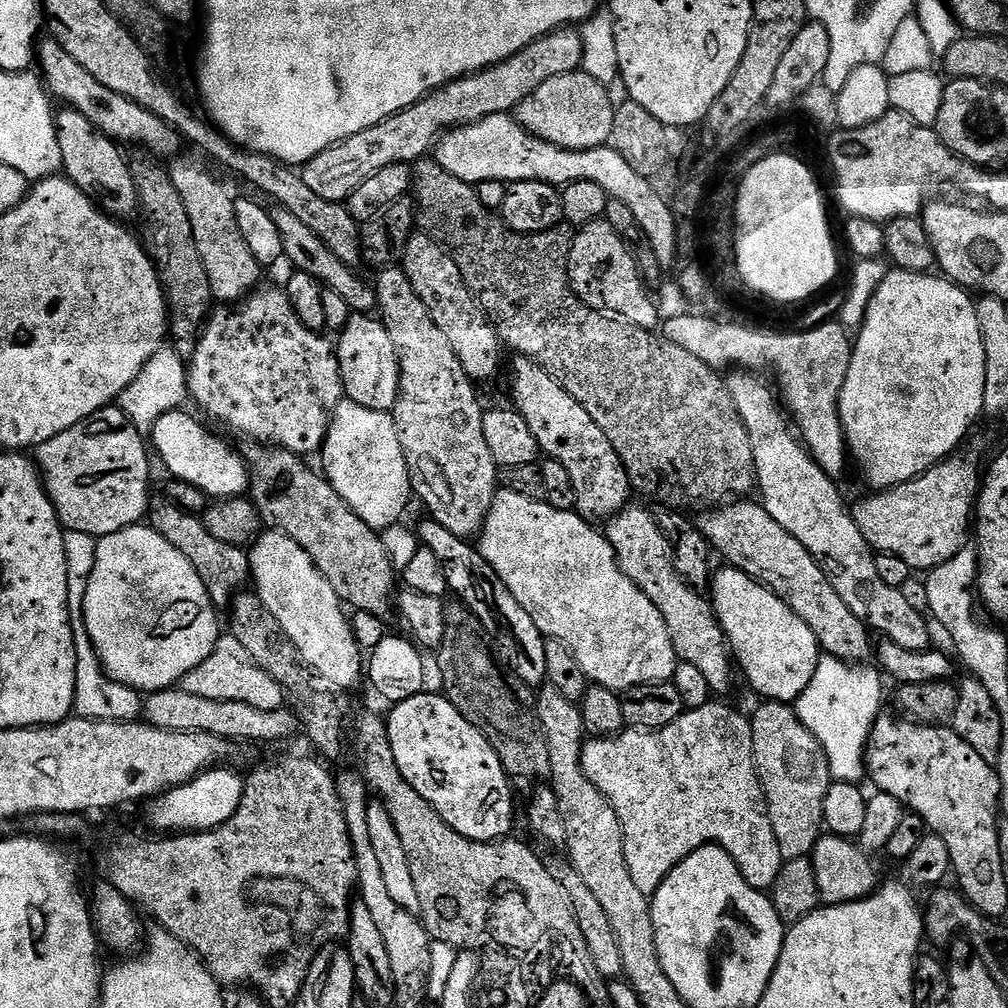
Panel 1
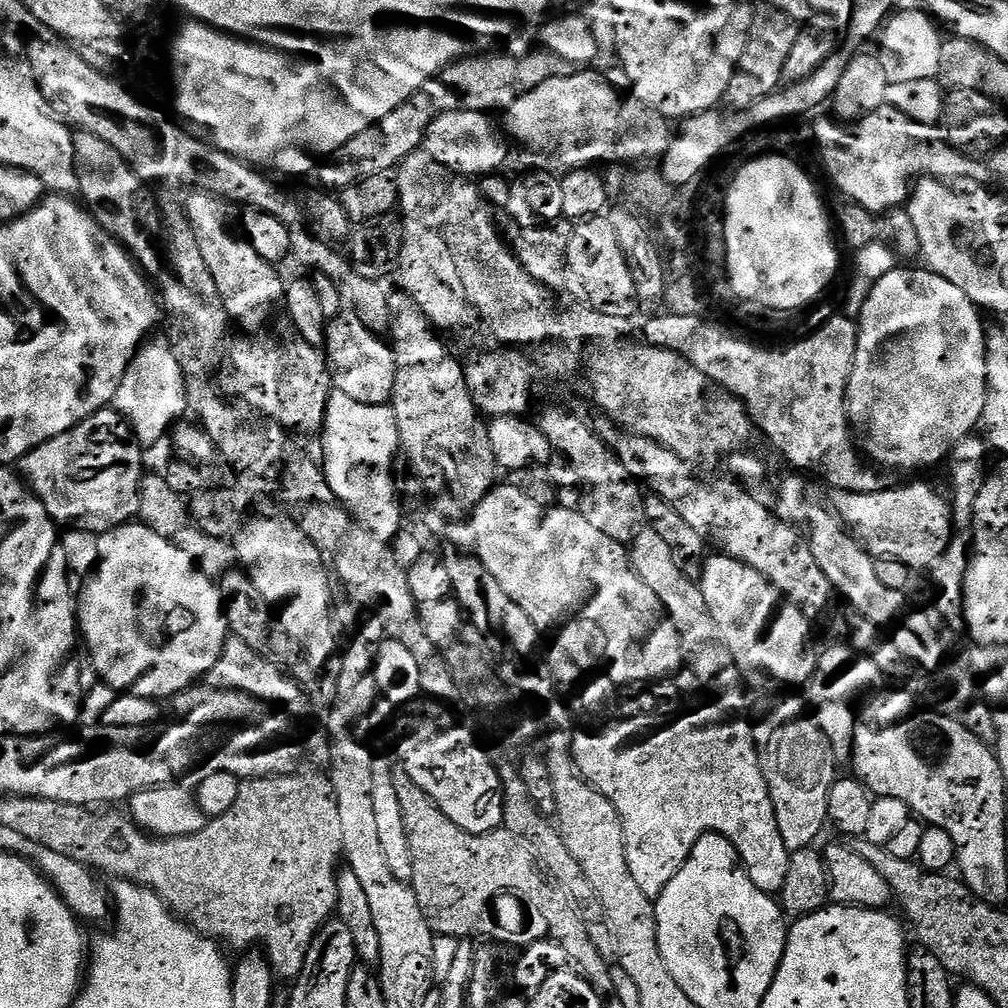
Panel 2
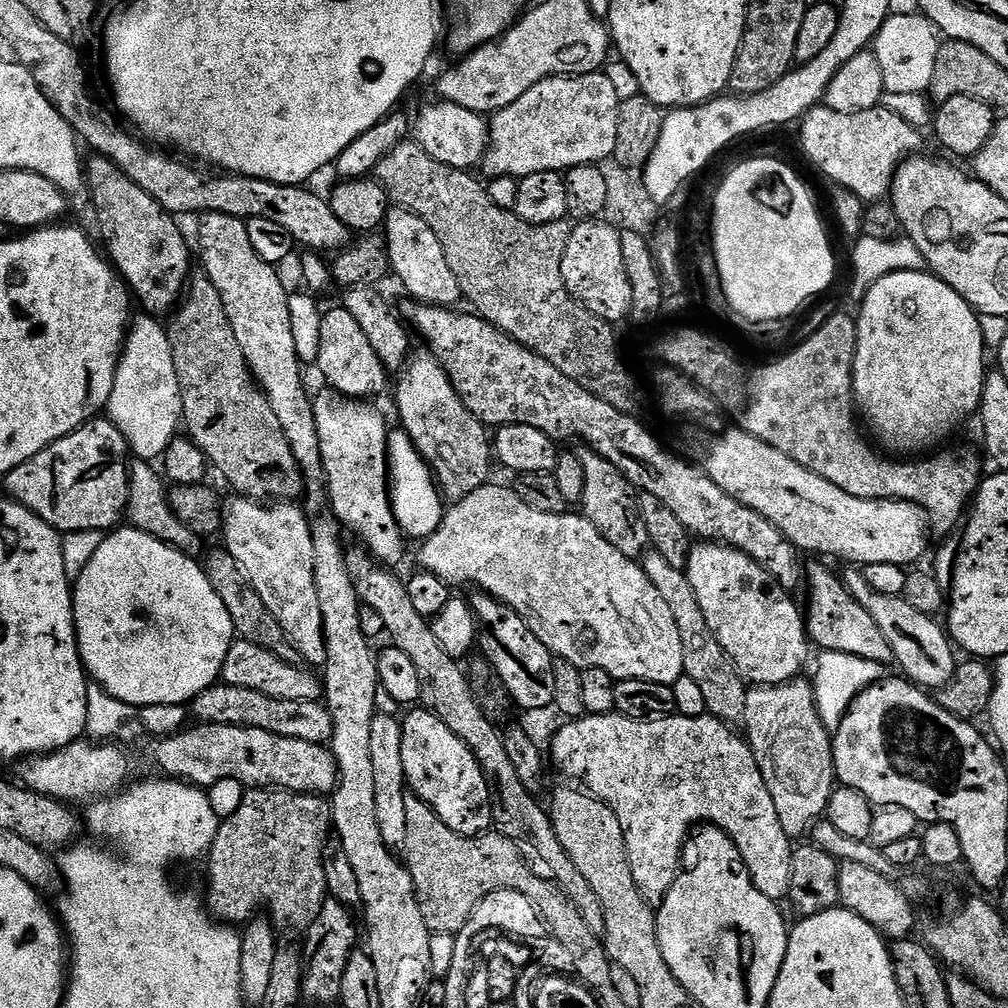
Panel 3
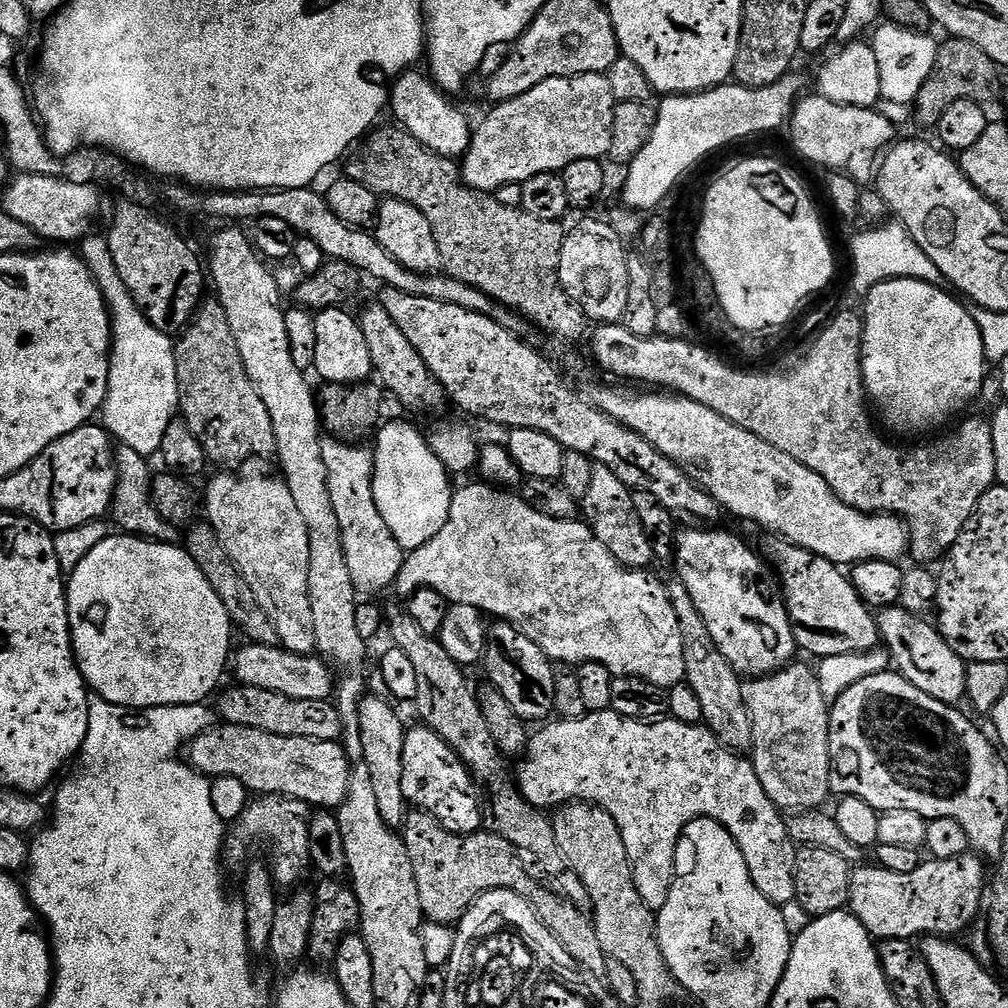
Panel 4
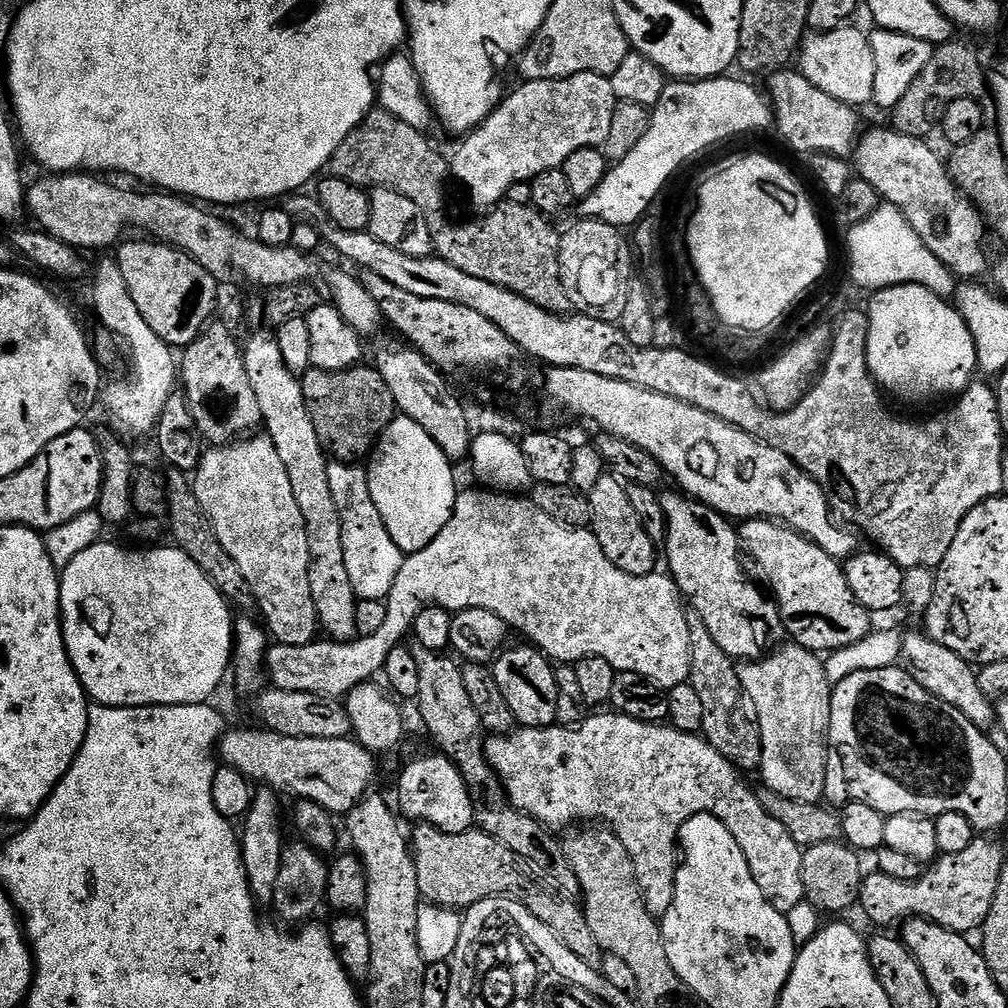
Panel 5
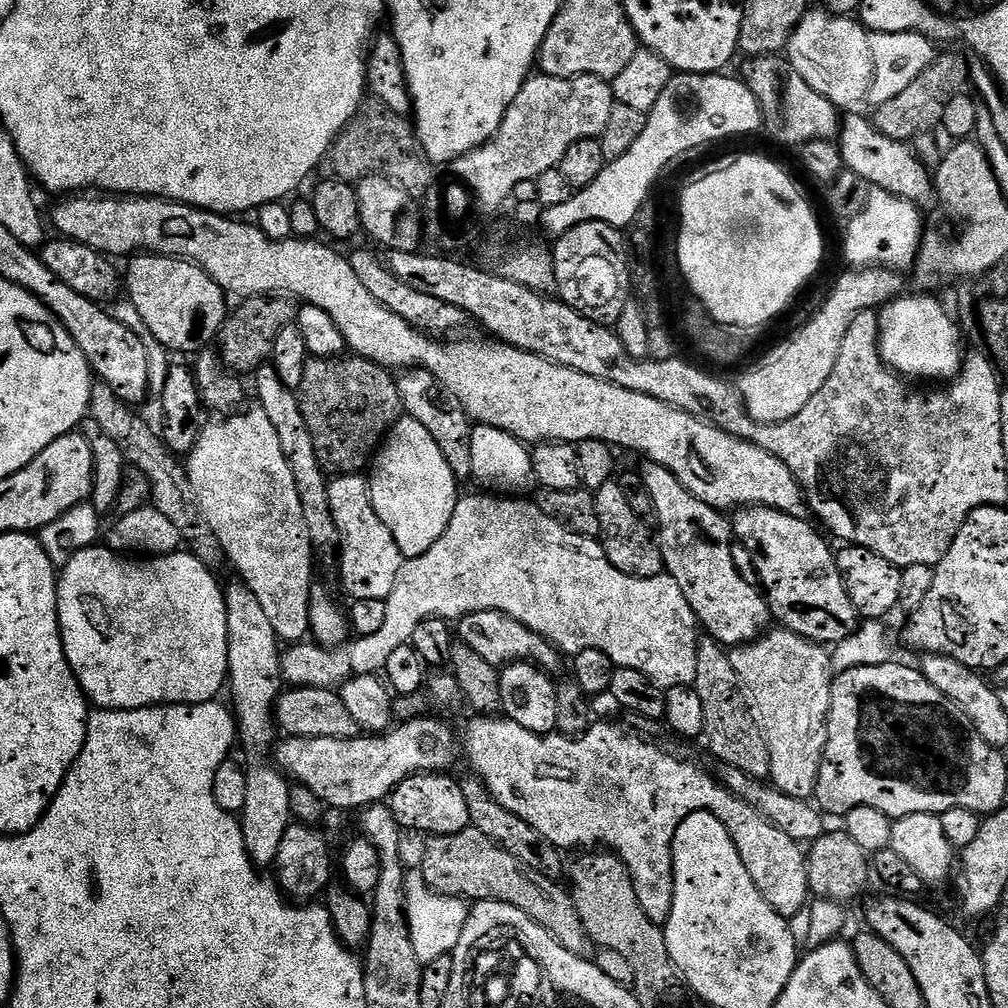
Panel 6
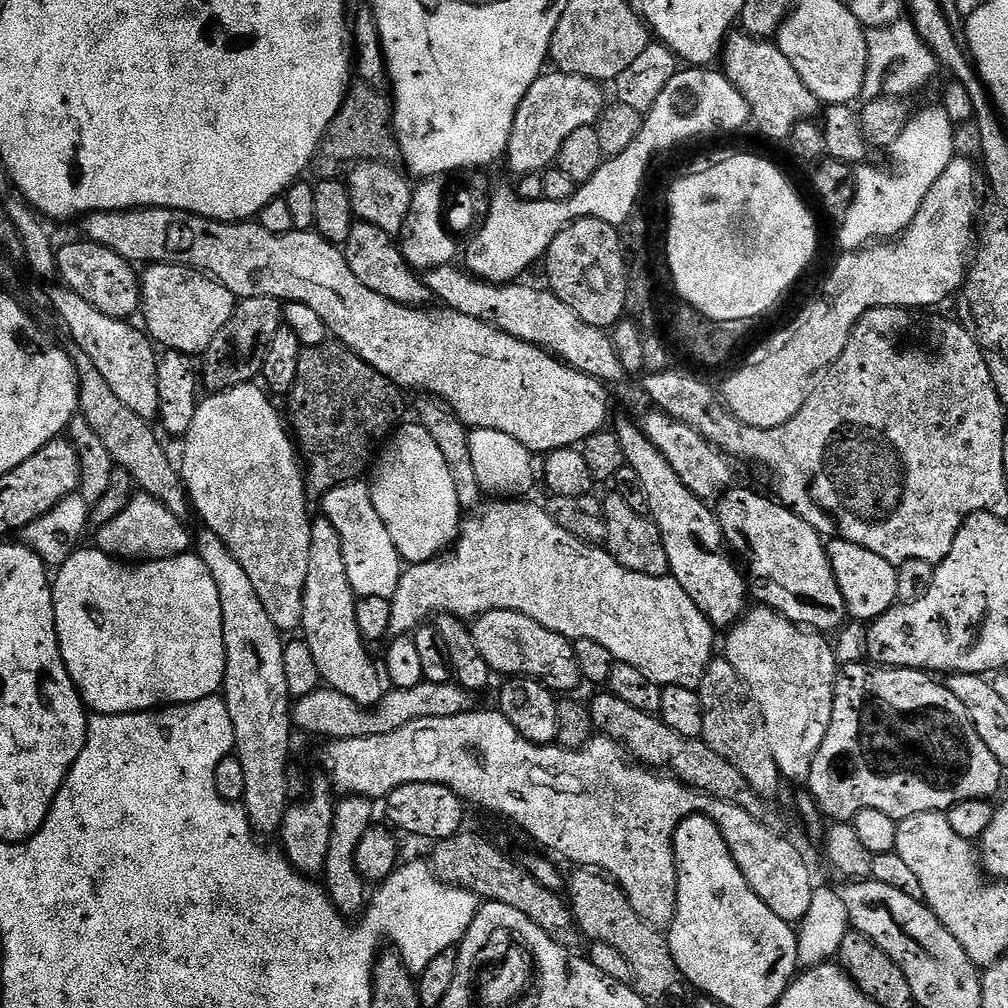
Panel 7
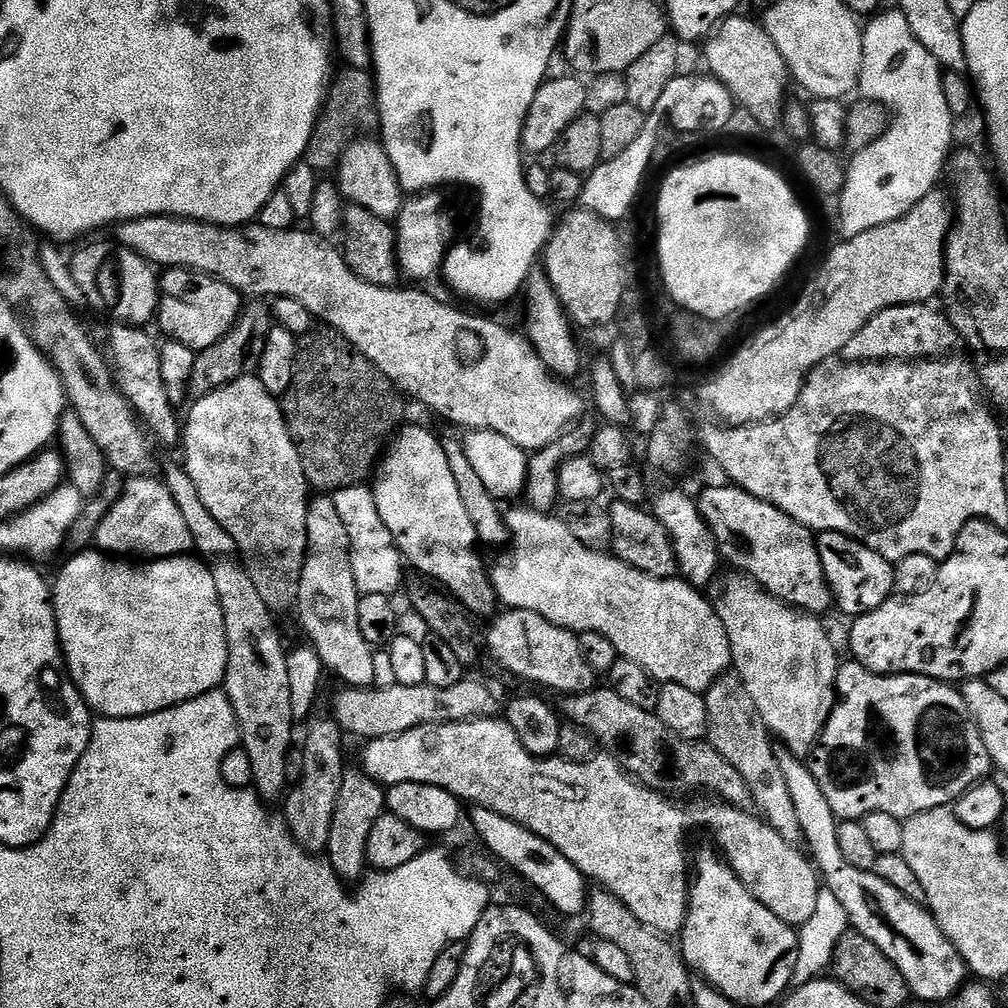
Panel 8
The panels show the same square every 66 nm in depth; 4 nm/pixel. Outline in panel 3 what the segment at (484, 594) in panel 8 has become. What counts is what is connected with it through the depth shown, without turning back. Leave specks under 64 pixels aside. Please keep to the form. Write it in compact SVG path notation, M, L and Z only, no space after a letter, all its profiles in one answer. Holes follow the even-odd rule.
M403 430L389 431L388 474L392 509L398 526L409 541L423 542L427 540L429 536L436 533L438 526L444 520L446 504L442 499L442 493L432 475L431 468L420 457L420 451L416 449L408 433Z

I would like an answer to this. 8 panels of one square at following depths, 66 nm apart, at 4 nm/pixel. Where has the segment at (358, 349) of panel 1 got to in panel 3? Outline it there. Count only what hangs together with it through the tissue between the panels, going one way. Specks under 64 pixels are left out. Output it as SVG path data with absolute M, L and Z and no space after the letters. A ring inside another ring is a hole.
M343 306L327 309L322 318L322 346L318 350L315 367L328 379L327 387L349 398L372 398L388 384L389 373L374 354L374 346L366 339L362 326Z

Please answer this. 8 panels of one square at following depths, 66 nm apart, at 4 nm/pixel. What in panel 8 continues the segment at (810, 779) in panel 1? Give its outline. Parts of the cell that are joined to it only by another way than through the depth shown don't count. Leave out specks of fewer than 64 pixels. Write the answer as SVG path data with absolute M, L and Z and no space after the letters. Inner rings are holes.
M736 575L740 576L732 576L725 582L724 589L720 592L720 601L717 599L714 604L730 638L732 668L746 686L750 698L754 698L754 706L758 706L758 714L762 714L762 722L773 737L793 756L811 757L813 748L820 743L820 735L824 733L832 707L837 701L834 689L838 659L836 660L836 648L824 629L825 621L774 598L751 576Z

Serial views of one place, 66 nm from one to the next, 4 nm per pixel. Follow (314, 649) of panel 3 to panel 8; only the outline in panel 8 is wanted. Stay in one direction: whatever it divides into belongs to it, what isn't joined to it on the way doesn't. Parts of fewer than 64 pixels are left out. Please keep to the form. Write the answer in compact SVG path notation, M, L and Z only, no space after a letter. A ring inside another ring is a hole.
M250 375L238 378L210 394L206 394L191 406L193 408L188 412L188 420L186 416L182 424L182 449L184 448L182 467L184 471L190 474L190 482L194 482L194 487L198 490L198 495L202 498L202 502L206 505L206 510L210 510L210 514L214 514L214 518L218 518L218 522L222 522L222 530L226 530L226 534L230 534L230 538L234 538L234 542L240 551L240 559L244 561L244 568L250 574L254 586L258 589L258 594L262 594L262 602L266 602L266 606L274 614L288 612L291 608L293 611L300 599L304 555L308 552L306 514L310 503L310 489L306 474L302 470L302 458L298 454L296 444L292 440L292 435L288 433L288 427L284 421L284 410L281 401L268 392L266 386L262 386L259 378L255 375Z

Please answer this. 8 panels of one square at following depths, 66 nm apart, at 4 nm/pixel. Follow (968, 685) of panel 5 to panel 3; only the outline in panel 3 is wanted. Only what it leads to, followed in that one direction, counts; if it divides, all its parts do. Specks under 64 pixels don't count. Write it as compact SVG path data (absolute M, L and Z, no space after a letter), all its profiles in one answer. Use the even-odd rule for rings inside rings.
M848 571L852 572L843 573L843 582L855 600L872 615L878 630L886 634L886 642L890 642L895 667L900 667L904 671L901 673L907 679L925 690L939 690L949 684L956 673L958 656L941 621L914 610L914 606L910 606L910 602L906 602L903 596L874 592L870 582L866 582L863 571Z

